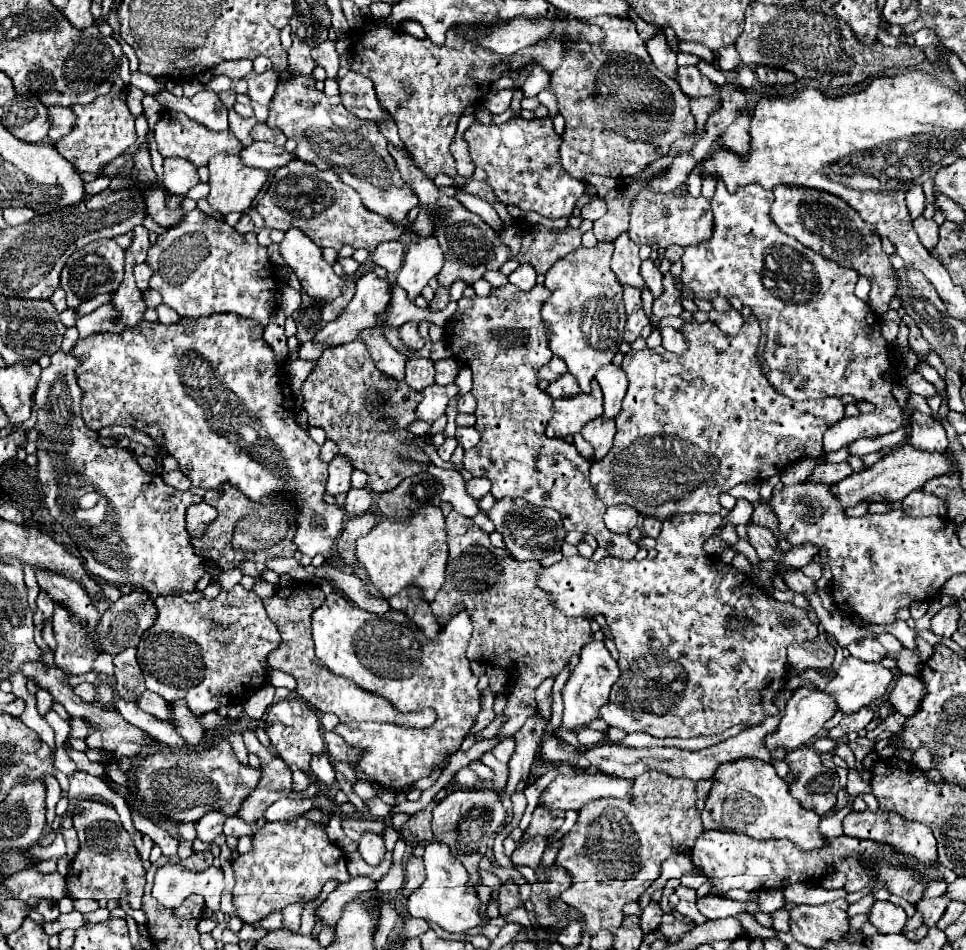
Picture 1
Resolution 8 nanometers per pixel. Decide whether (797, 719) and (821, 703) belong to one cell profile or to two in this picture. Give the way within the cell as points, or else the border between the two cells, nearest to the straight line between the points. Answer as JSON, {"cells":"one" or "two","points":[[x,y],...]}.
{"cells":"one","points":[[809,710]]}

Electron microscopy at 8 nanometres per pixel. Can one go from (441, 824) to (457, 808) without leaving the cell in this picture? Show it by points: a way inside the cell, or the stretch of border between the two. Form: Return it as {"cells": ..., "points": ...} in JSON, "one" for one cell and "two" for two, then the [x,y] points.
{"cells":"one","points":[[448,815]]}

